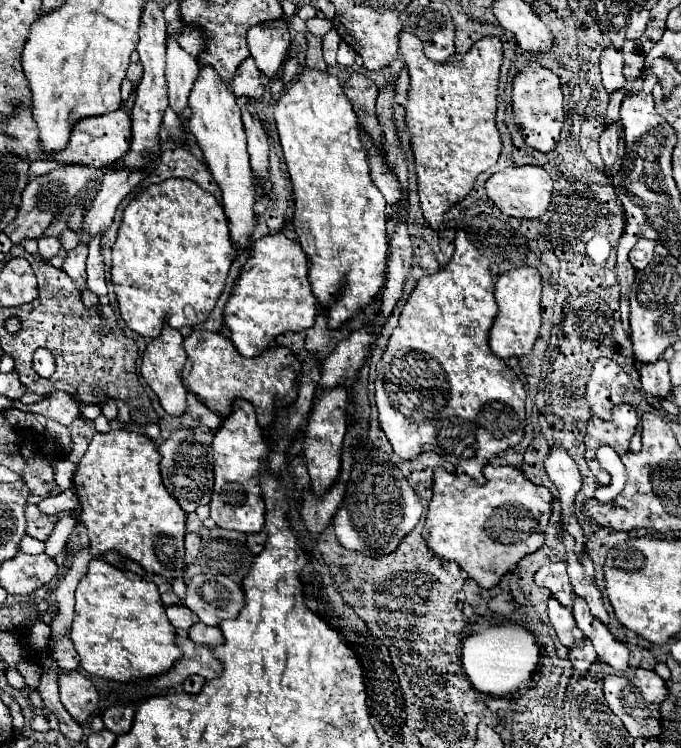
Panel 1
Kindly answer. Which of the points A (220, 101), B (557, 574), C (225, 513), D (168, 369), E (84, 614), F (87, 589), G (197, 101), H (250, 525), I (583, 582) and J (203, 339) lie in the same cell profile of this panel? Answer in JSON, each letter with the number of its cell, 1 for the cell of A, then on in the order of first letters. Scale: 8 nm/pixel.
{"A":1,"B":2,"C":3,"D":4,"E":5,"F":5,"G":1,"H":3,"I":6,"J":7}

